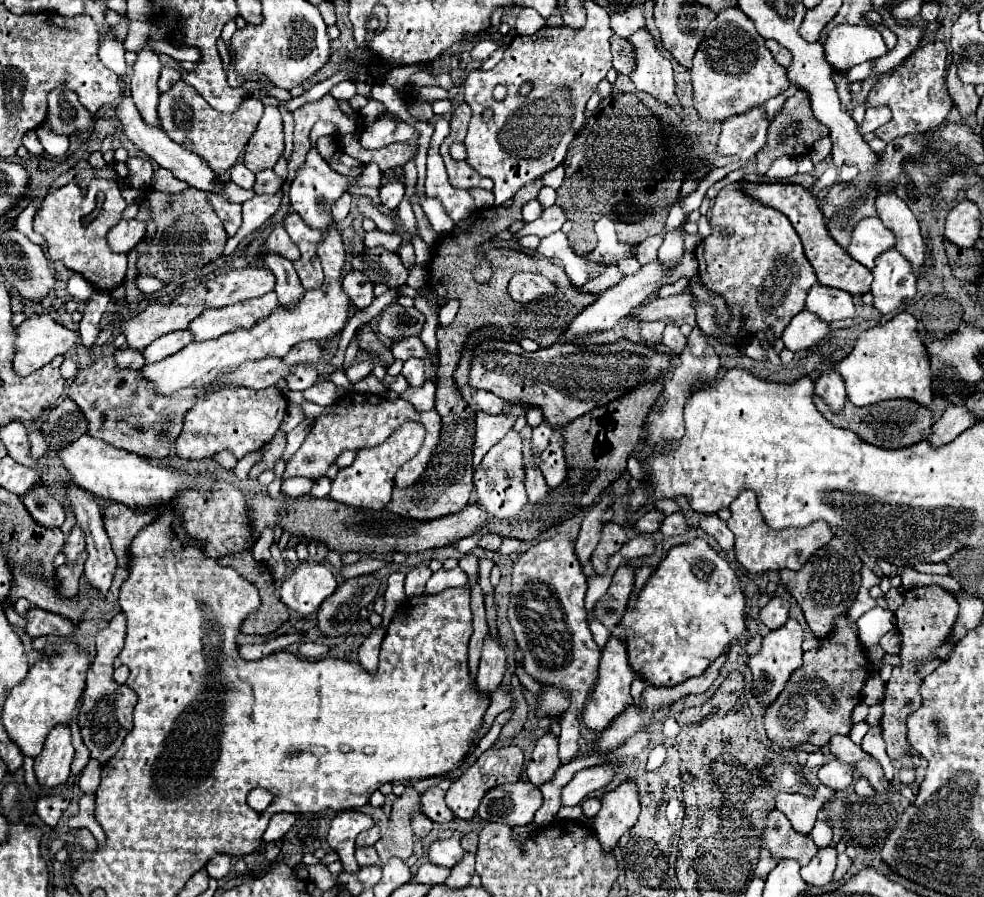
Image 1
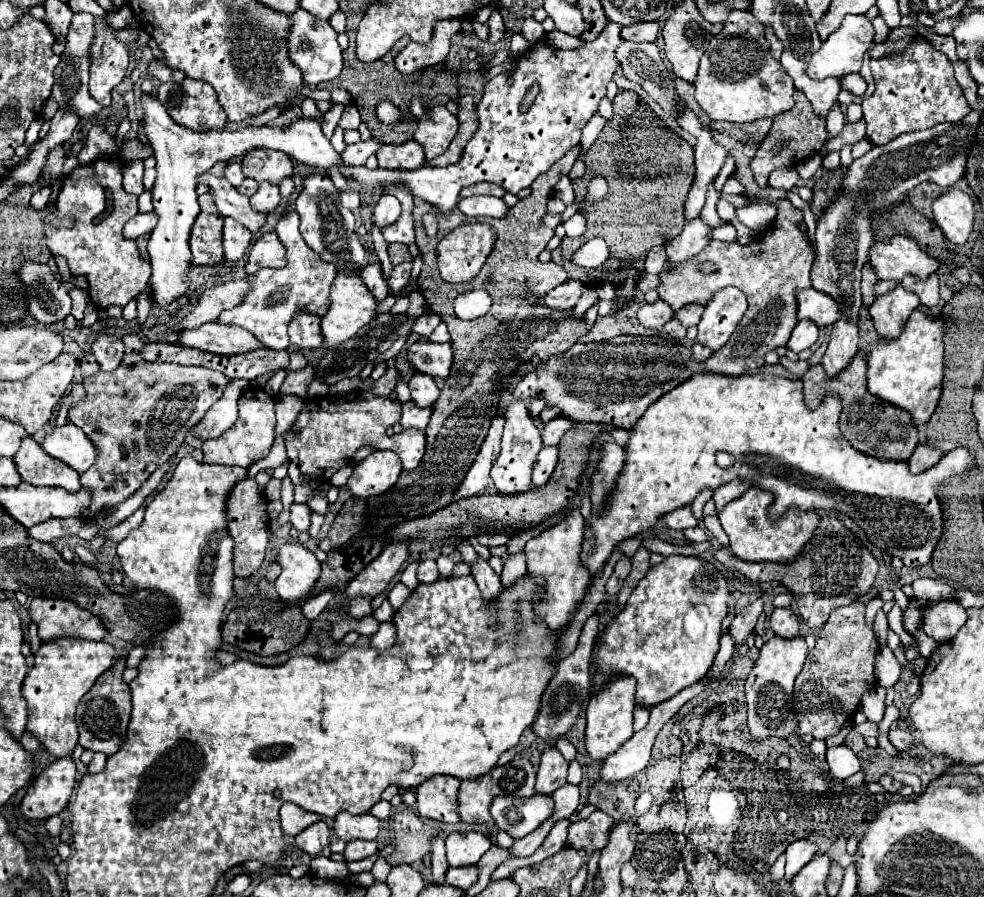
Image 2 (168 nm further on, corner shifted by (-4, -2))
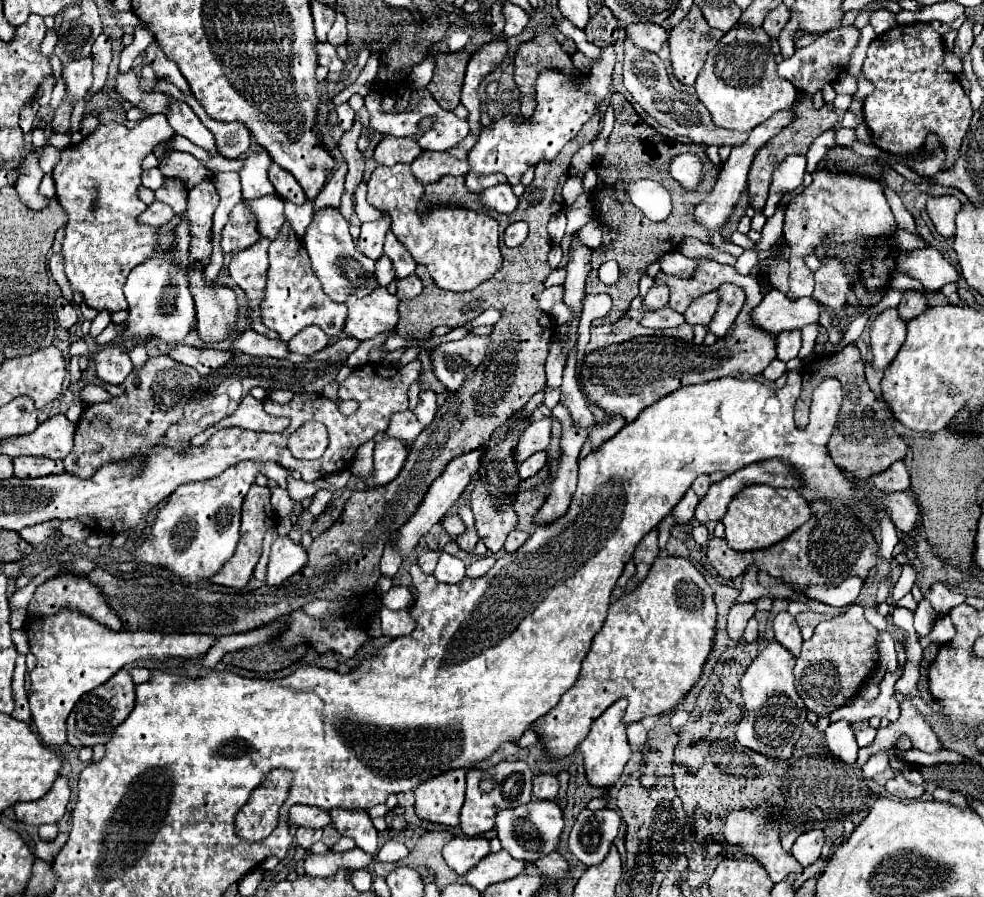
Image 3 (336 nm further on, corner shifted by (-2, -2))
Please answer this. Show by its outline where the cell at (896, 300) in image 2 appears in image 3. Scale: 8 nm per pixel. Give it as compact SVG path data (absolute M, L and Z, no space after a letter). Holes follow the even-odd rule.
M884 309L870 325L870 341L872 341L872 365L880 371L888 367L902 347L906 339L906 321L900 317L898 309Z

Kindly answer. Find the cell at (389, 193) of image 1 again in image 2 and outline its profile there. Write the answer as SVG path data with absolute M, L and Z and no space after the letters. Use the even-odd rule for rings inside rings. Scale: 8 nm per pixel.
M384 195L376 205L374 205L374 211L372 211L372 225L378 227L380 231L388 225L392 225L400 215L400 203L394 195Z

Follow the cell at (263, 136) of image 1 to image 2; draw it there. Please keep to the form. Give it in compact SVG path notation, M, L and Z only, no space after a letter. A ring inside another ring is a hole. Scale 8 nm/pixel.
M252 149L242 157L242 173L254 181L280 185L284 177L292 177L294 165L290 157L274 149Z

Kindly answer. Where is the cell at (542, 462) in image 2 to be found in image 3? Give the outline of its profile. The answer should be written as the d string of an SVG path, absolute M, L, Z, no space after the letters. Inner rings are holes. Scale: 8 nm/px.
M538 451L538 453L534 453L532 457L528 457L528 459L518 467L520 479L528 479L528 477L536 475L536 473L546 465L546 459L548 459L548 453L546 453L546 451Z

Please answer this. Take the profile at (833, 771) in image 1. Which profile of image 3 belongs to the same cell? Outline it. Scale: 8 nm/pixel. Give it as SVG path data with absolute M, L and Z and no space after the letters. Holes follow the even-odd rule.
M846 721L830 723L826 729L826 743L836 761L854 765L858 757L858 745L852 733L852 727Z

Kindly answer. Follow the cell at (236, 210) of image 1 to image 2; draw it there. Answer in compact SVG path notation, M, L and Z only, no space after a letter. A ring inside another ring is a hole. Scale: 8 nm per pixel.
M226 217L224 231L222 231L222 247L224 247L224 259L226 261L238 261L244 257L246 249L252 243L252 233L240 225L236 219Z

